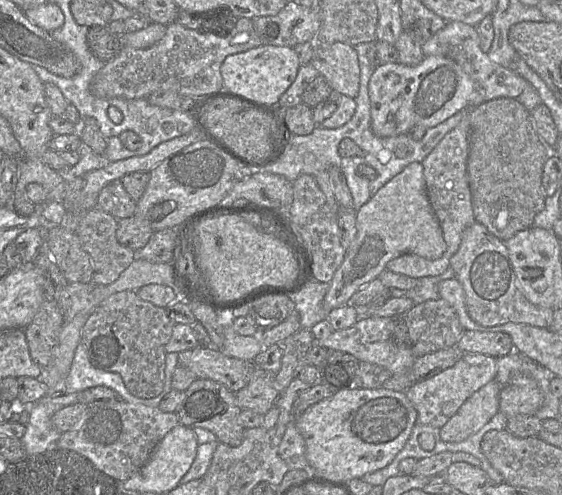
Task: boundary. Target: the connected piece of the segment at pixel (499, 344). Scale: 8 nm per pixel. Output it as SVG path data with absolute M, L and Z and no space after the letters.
M466 330L456 345L463 353L480 353L494 358L515 350L511 337L503 332Z

